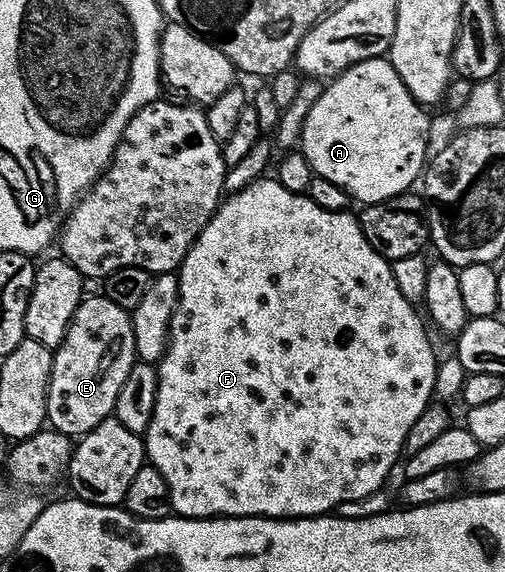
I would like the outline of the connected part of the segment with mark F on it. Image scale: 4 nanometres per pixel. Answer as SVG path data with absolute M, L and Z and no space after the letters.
M259 178L253 180L248 186L244 186L239 192L229 193L219 203L212 218L204 226L204 230L194 240L188 254L182 259L178 269L178 301L174 307L174 313L170 319L170 337L166 339L166 349L156 367L158 370L158 385L156 386L156 406L152 410L152 418L148 422L144 433L146 446L146 459L166 483L166 500L171 504L173 515L187 516L189 520L209 520L220 516L265 516L267 518L305 518L308 516L325 516L333 513L337 504L346 504L349 500L361 502L368 494L379 491L382 484L390 476L398 456L403 455L402 447L408 430L412 430L412 422L424 414L426 405L431 403L434 393L434 379L437 376L439 357L434 357L434 348L430 345L430 336L426 333L427 321L418 317L415 305L400 292L400 287L393 277L391 261L384 259L372 246L368 246L368 238L364 238L364 230L360 226L357 215L353 211L328 210L318 206L307 194L293 192L285 189L276 178Z

